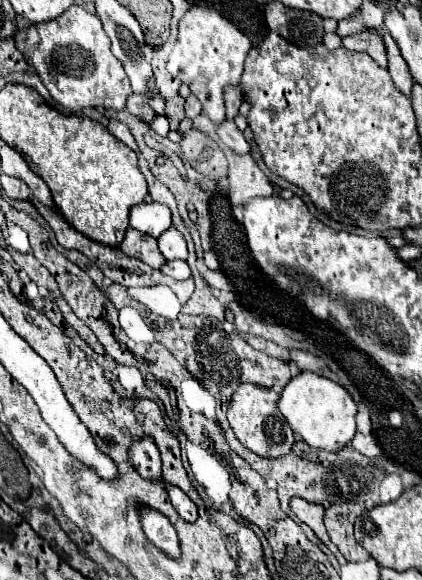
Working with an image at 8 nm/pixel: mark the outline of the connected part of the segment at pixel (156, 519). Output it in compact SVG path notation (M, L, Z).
M140 505L140 523L142 529L148 537L148 541L158 547L164 555L178 559L180 557L180 539L176 535L176 529L172 527L172 523L168 519L164 519L164 515L148 505Z

